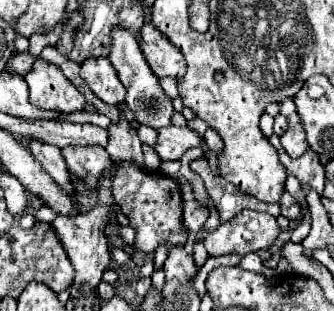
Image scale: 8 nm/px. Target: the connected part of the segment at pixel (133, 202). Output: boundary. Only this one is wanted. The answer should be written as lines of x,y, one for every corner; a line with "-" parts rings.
124,162
118,166
112,176
112,194
120,204
122,212
130,218
130,226
136,228
134,248
136,252
154,252
160,242
168,242
168,246
184,246
186,228
182,222
182,196
178,184
164,174
144,172
132,162

